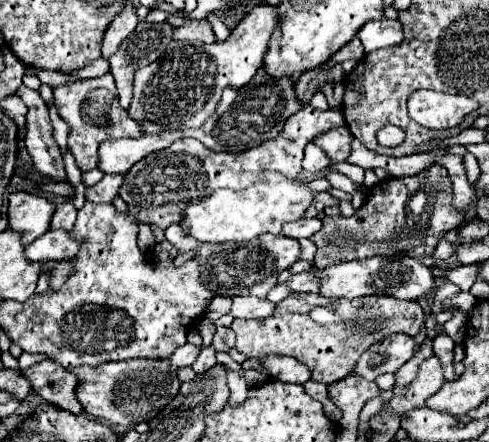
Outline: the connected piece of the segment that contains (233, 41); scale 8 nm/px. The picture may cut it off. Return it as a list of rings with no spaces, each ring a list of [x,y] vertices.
[[[255,5],[225,41],[171,41],[155,63],[139,69],[139,75],[135,75],[135,91],[127,113],[143,127],[145,135],[159,135],[173,129],[199,129],[203,121],[217,111],[223,89],[247,85],[263,65],[267,41],[271,39],[277,19],[277,7]]]

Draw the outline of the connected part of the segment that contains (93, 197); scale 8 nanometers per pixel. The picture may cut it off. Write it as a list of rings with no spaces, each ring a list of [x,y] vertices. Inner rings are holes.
[[[105,175],[97,185],[85,191],[85,199],[91,203],[111,203],[119,195],[123,175]]]

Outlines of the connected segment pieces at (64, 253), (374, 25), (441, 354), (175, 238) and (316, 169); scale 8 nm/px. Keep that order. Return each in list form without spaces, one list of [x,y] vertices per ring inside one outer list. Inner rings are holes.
[[[47,231],[37,237],[31,245],[25,247],[27,261],[31,263],[47,263],[47,261],[65,261],[73,259],[79,251],[81,243],[71,239],[67,231]]]
[[[377,19],[363,25],[357,37],[365,47],[365,53],[371,53],[375,49],[399,45],[403,41],[403,31],[397,19]]]
[[[439,335],[433,340],[433,352],[440,359],[446,381],[455,381],[459,378],[455,374],[454,358],[455,342],[446,335]]]
[[[171,225],[165,229],[165,239],[173,243],[179,253],[195,251],[195,259],[199,261],[201,267],[201,279],[203,285],[215,295],[221,297],[265,297],[277,283],[277,277],[281,271],[285,271],[291,263],[297,261],[299,255],[299,243],[291,237],[285,235],[271,235],[263,233],[247,243],[217,243],[217,245],[199,245],[195,241],[189,241],[181,235],[179,225]],[[199,245],[199,247],[195,247]]]
[[[315,145],[305,147],[305,159],[303,159],[303,169],[311,175],[321,173],[329,165],[329,157]]]

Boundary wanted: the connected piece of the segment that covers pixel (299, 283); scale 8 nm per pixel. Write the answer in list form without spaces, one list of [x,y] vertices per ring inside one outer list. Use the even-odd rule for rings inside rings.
[[[305,271],[299,275],[291,275],[287,279],[287,287],[291,293],[313,293],[313,291],[317,291],[319,281],[315,281],[315,277]]]

